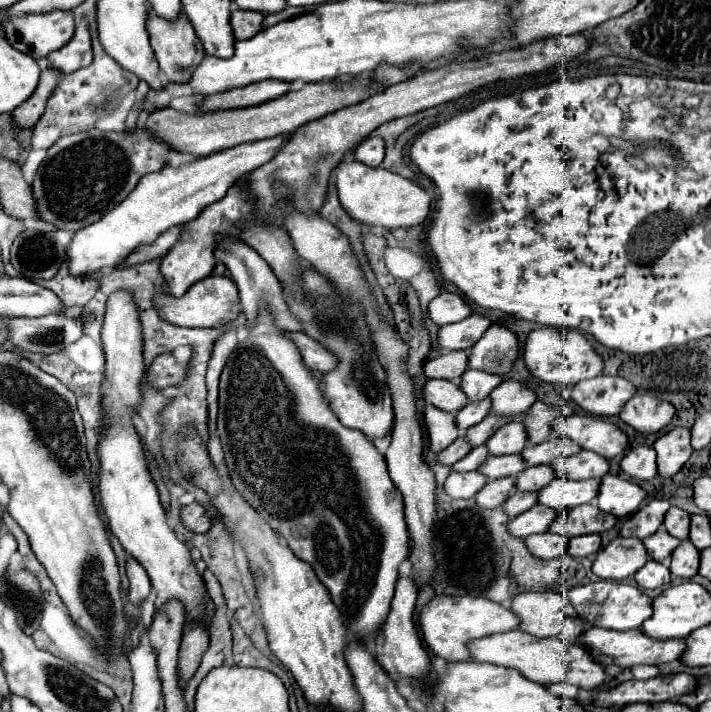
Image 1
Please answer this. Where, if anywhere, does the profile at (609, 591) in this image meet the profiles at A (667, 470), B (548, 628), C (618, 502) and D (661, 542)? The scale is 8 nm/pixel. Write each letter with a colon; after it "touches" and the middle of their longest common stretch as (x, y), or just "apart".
A: apart
B: touches (575, 610)
C: apart
D: apart

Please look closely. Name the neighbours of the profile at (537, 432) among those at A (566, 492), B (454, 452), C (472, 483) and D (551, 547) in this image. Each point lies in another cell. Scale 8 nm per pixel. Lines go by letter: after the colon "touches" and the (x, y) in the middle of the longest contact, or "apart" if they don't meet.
A: apart
B: apart
C: apart
D: apart

